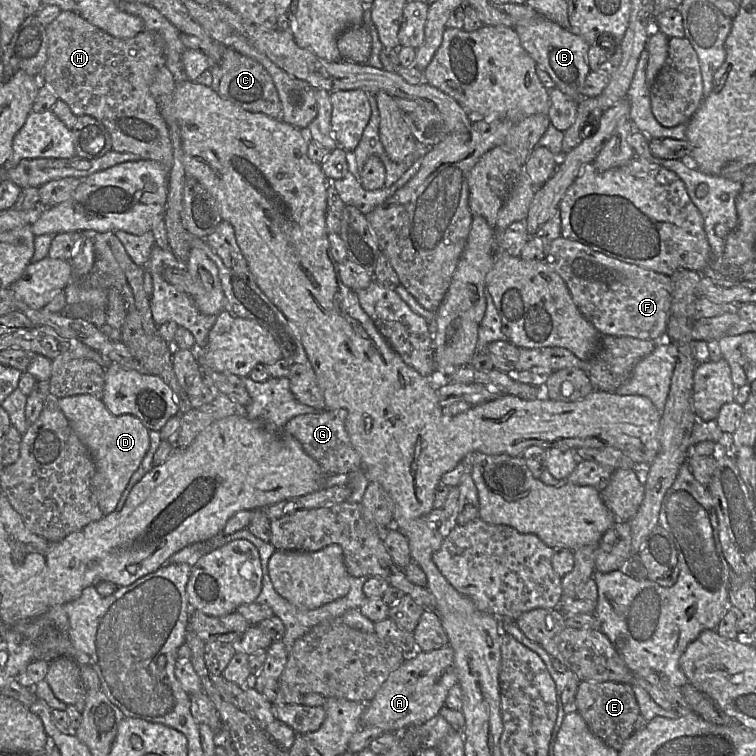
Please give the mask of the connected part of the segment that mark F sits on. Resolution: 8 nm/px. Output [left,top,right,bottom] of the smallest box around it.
[543,236,673,343]

